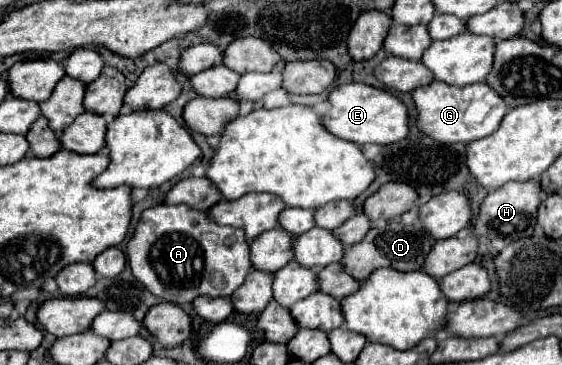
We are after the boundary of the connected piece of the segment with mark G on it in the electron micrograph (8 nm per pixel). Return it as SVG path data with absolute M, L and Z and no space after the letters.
M435 80L415 90L413 102L419 112L417 116L419 128L441 144L457 144L457 142L469 144L473 140L485 138L499 128L503 116L507 114L507 104L503 102L503 98L485 82L459 88Z

